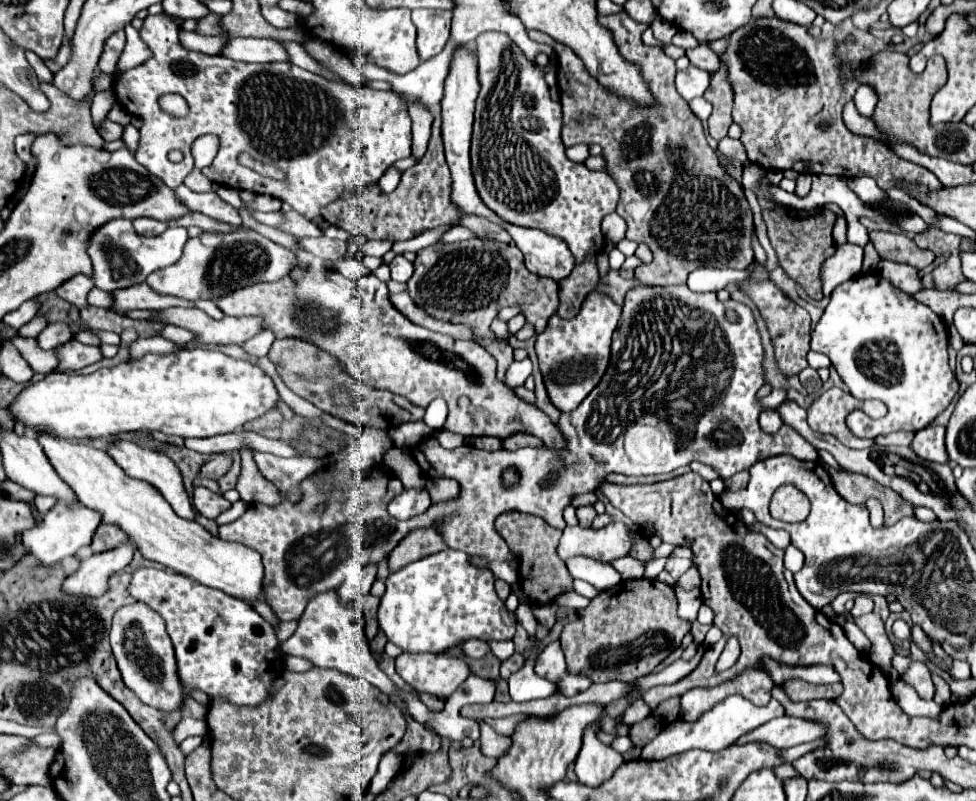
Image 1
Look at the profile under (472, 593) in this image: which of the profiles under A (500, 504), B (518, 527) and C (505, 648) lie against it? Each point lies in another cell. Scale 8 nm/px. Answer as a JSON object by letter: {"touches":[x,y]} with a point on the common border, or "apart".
{"A":{"touches":[461,550]},"B":"apart","C":{"touches":[499,639]}}

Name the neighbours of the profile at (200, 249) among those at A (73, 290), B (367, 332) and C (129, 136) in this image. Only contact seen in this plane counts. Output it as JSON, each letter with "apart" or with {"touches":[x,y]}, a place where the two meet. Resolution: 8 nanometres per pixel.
{"A":"apart","B":{"touches":[249,285]},"C":"apart"}

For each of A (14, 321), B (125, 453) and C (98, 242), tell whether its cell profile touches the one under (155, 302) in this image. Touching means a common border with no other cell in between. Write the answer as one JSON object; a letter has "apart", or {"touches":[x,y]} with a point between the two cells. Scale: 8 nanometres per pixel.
{"A":"apart","B":"apart","C":{"touches":[128,286]}}

